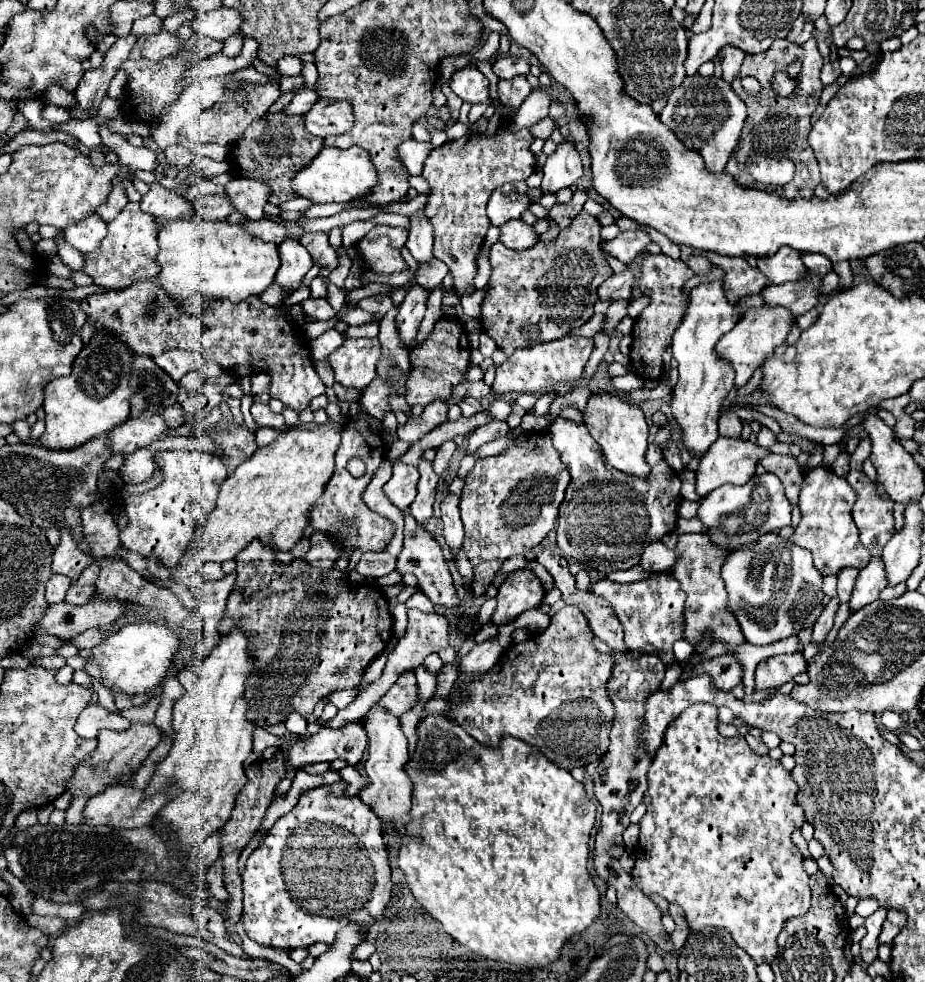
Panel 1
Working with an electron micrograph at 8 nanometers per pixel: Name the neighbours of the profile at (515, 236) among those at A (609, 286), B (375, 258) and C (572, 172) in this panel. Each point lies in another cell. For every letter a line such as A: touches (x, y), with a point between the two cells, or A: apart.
A: apart
B: apart
C: apart

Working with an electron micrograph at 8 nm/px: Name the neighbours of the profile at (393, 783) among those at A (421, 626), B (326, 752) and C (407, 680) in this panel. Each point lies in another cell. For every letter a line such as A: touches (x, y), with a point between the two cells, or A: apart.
A: touches (368, 710)
B: touches (367, 739)
C: touches (388, 709)

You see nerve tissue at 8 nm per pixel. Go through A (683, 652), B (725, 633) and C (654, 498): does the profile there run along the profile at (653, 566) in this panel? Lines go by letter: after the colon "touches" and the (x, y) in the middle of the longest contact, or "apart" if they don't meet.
A: apart
B: touches (675, 560)
C: touches (645, 548)

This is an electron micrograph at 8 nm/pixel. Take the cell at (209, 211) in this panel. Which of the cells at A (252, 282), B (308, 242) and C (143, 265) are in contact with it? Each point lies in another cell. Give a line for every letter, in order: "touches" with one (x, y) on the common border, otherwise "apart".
A: touches (207, 219)
B: apart
C: apart

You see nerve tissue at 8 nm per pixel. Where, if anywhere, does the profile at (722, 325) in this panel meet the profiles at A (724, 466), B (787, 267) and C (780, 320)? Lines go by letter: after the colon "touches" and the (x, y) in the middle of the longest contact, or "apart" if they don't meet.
A: touches (710, 445)
B: apart
C: touches (722, 356)

